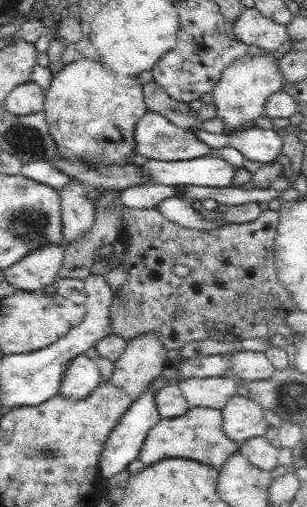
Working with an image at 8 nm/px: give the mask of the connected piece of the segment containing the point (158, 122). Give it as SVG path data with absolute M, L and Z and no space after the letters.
M152 111L147 113L136 123L134 136L136 141L136 154L148 157L150 160L158 159L163 161L192 160L202 158L208 154L215 154L231 163L235 170L244 168L244 155L231 146L215 149L205 145L202 140L196 137L195 133L172 124L166 117Z

